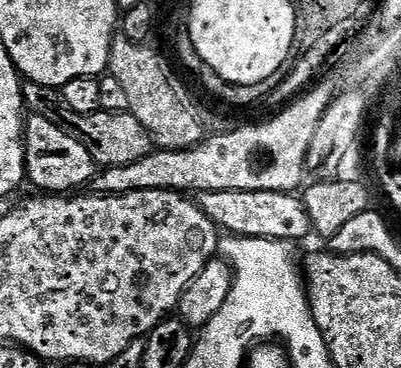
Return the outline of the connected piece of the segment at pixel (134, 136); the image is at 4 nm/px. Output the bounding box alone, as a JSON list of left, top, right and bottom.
[23,83,154,168]

